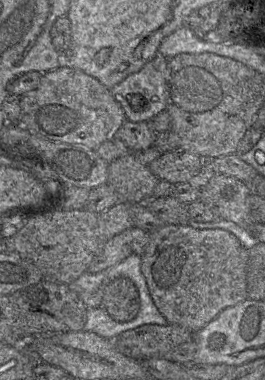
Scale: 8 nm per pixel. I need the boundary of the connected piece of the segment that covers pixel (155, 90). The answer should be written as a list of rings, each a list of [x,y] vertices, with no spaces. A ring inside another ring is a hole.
[[[156,55],[140,71],[129,75],[110,89],[112,95],[121,104],[128,121],[148,122],[158,113],[166,110],[167,63],[168,59]],[[133,94],[139,94],[146,100],[144,111],[132,110],[129,98]]]

